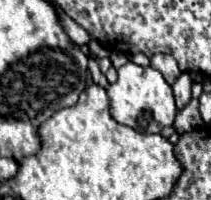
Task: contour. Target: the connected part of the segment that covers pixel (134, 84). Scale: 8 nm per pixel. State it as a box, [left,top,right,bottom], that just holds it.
[107,62,177,134]

